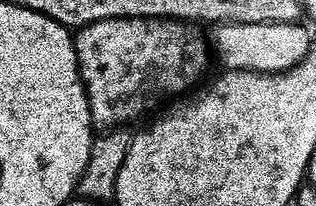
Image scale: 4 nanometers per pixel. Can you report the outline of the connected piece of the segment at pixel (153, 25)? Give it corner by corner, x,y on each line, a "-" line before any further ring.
110,17
82,26
73,40
79,74
87,87
92,126
104,125
107,131
123,127
126,121
135,121
146,109
153,108
155,101
166,102
186,94
207,65
207,41
195,29
198,28
186,21
146,17

